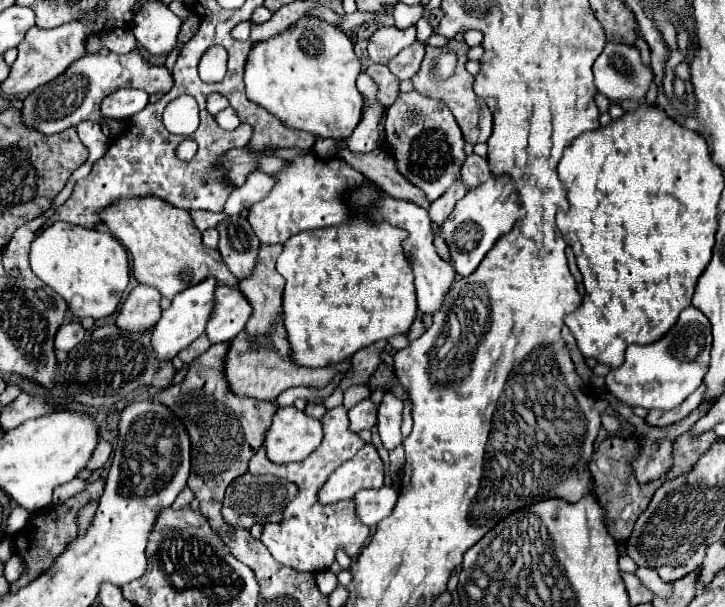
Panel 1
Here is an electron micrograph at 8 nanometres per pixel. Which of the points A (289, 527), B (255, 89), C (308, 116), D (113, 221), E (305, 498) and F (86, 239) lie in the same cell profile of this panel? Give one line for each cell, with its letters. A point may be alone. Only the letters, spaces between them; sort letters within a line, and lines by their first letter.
A E
B C
D
F

